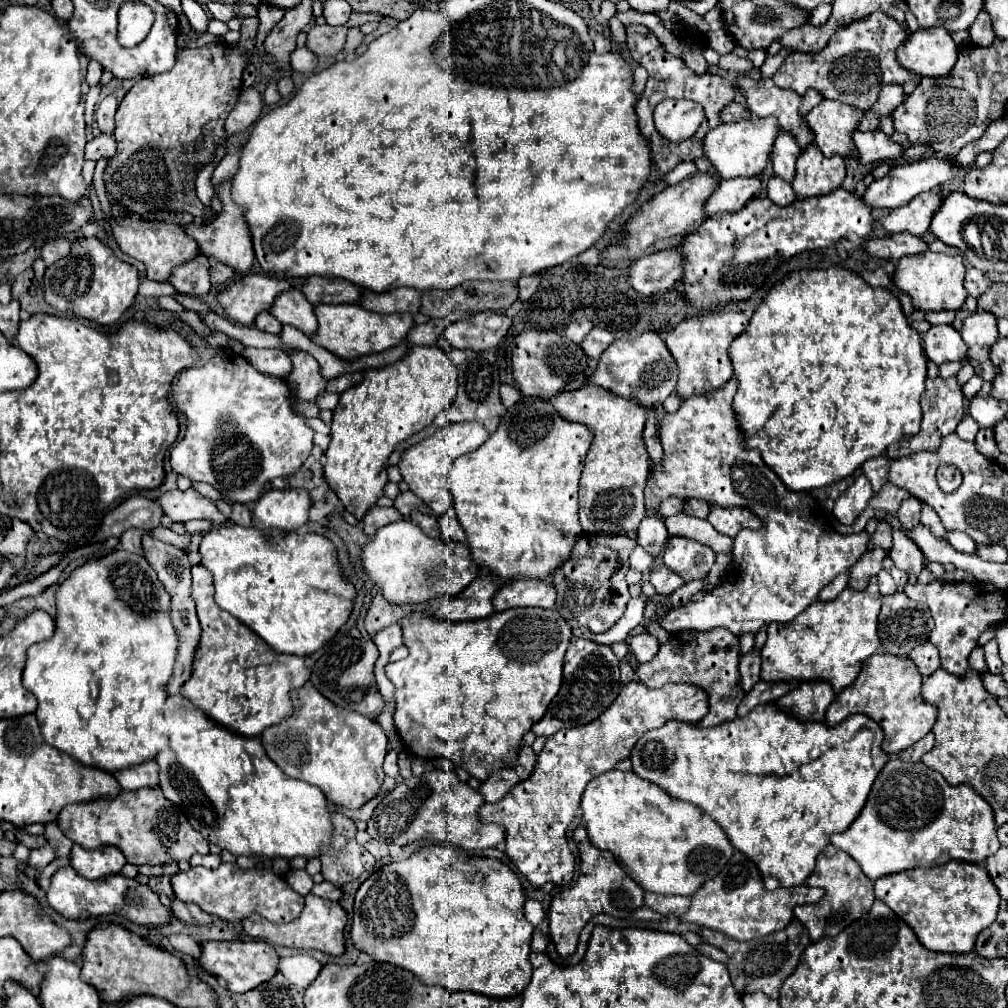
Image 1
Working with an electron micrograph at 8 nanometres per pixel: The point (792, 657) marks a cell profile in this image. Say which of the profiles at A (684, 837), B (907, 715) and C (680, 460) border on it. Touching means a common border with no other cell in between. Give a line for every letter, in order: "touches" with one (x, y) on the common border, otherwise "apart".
A: apart
B: touches (859, 673)
C: touches (795, 617)

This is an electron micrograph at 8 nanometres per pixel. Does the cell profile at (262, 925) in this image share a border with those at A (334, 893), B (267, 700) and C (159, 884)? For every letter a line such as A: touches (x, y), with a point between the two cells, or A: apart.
A: touches (323, 897)
B: apart
C: apart

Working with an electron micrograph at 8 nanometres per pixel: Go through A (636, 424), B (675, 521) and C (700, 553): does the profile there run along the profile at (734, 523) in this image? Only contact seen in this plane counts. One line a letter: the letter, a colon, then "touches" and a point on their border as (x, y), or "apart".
A: apart
B: touches (718, 531)
C: apart

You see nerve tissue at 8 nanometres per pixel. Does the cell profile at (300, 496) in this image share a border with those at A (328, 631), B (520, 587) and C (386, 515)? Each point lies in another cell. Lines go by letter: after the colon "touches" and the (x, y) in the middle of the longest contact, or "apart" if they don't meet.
A: touches (287, 531)
B: apart
C: apart

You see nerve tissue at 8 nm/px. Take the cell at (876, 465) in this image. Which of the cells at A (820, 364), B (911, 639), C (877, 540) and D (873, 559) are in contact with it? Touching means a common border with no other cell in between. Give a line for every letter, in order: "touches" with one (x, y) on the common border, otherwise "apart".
A: touches (872, 457)
B: apart
C: apart
D: apart

